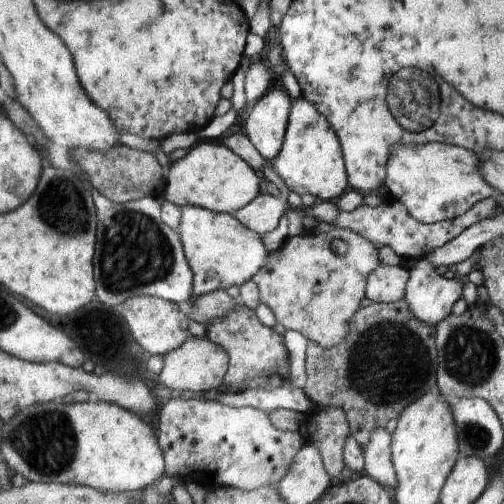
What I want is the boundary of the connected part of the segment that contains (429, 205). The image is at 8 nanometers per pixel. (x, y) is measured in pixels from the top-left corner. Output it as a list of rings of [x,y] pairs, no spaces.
[[[431,142],[420,146],[398,146],[392,150],[387,162],[384,183],[391,200],[402,203],[414,220],[424,224],[454,220],[496,192],[478,170],[480,157],[456,145]]]

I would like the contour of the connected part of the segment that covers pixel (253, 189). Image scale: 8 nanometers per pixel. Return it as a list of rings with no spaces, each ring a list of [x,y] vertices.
[[[199,140],[186,156],[170,167],[165,179],[164,198],[178,206],[199,206],[232,215],[261,193],[260,181],[255,170],[219,140]]]

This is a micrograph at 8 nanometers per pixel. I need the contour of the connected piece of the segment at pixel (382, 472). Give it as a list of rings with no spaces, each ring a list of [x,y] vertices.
[[[374,428],[370,434],[368,444],[363,446],[363,459],[364,459],[364,474],[368,475],[372,480],[379,482],[381,485],[393,491],[398,484],[396,480],[396,470],[392,464],[392,448],[391,448],[391,435],[388,433],[387,428]]]

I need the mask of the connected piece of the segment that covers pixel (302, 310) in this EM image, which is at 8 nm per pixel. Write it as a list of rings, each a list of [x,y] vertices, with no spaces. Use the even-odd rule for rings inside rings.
[[[335,227],[322,233],[305,231],[288,237],[282,248],[268,253],[264,268],[254,274],[260,300],[274,313],[286,330],[296,330],[322,348],[336,348],[350,328],[352,316],[366,298],[366,279],[380,266],[378,248],[356,232]],[[334,238],[348,244],[348,252],[339,256],[330,249]]]

